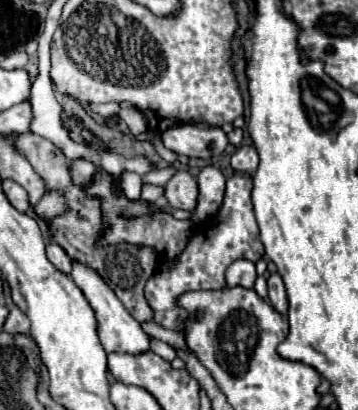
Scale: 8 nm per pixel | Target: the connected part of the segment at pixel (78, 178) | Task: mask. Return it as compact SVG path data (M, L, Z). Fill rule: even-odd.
M73 161L71 163L71 181L79 189L85 189L87 185L91 185L95 181L97 173L99 173L99 169L89 161Z

